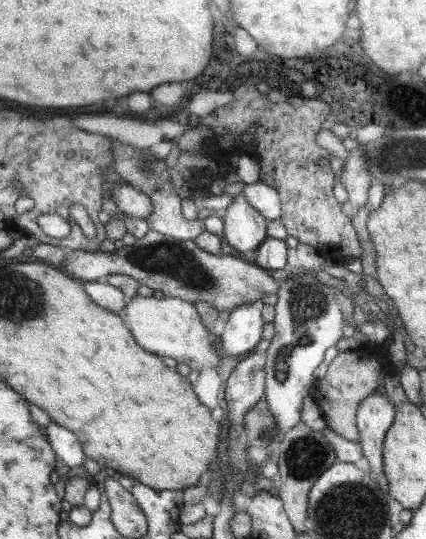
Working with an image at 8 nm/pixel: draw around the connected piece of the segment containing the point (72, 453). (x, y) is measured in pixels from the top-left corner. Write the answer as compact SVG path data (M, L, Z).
M51 421L46 431L47 440L52 444L58 461L64 461L71 468L80 467L84 463L85 453L82 444L66 427Z

